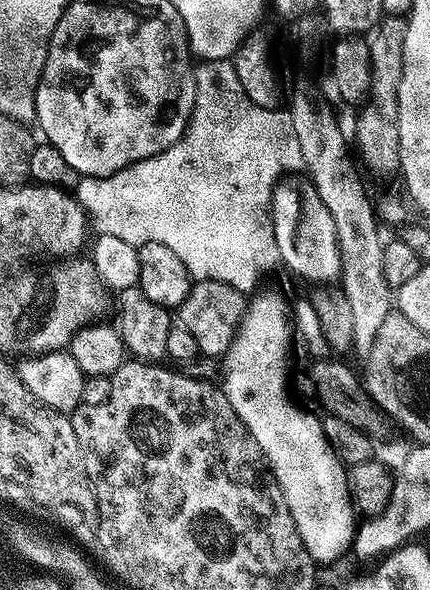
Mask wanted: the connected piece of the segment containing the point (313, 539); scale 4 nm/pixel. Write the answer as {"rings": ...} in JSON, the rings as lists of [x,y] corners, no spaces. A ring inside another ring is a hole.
{"rings":[[[260,292],[247,303],[234,341],[228,346],[225,356],[221,357],[220,387],[232,410],[236,410],[240,422],[244,422],[244,426],[260,446],[262,455],[266,457],[266,463],[284,494],[284,502],[288,502],[288,514],[292,514],[292,522],[296,522],[300,542],[304,542],[308,554],[319,565],[330,564],[333,560],[340,559],[346,551],[351,551],[356,535],[356,509],[350,494],[348,472],[330,445],[323,421],[319,418],[317,420],[312,413],[297,408],[290,401],[290,392],[286,389],[286,359],[290,356],[292,308],[290,312],[280,293]]]}

